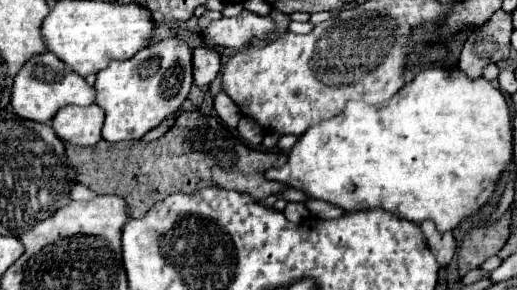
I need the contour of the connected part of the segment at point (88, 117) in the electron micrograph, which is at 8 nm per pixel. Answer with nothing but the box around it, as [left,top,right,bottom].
[52,103,104,147]

